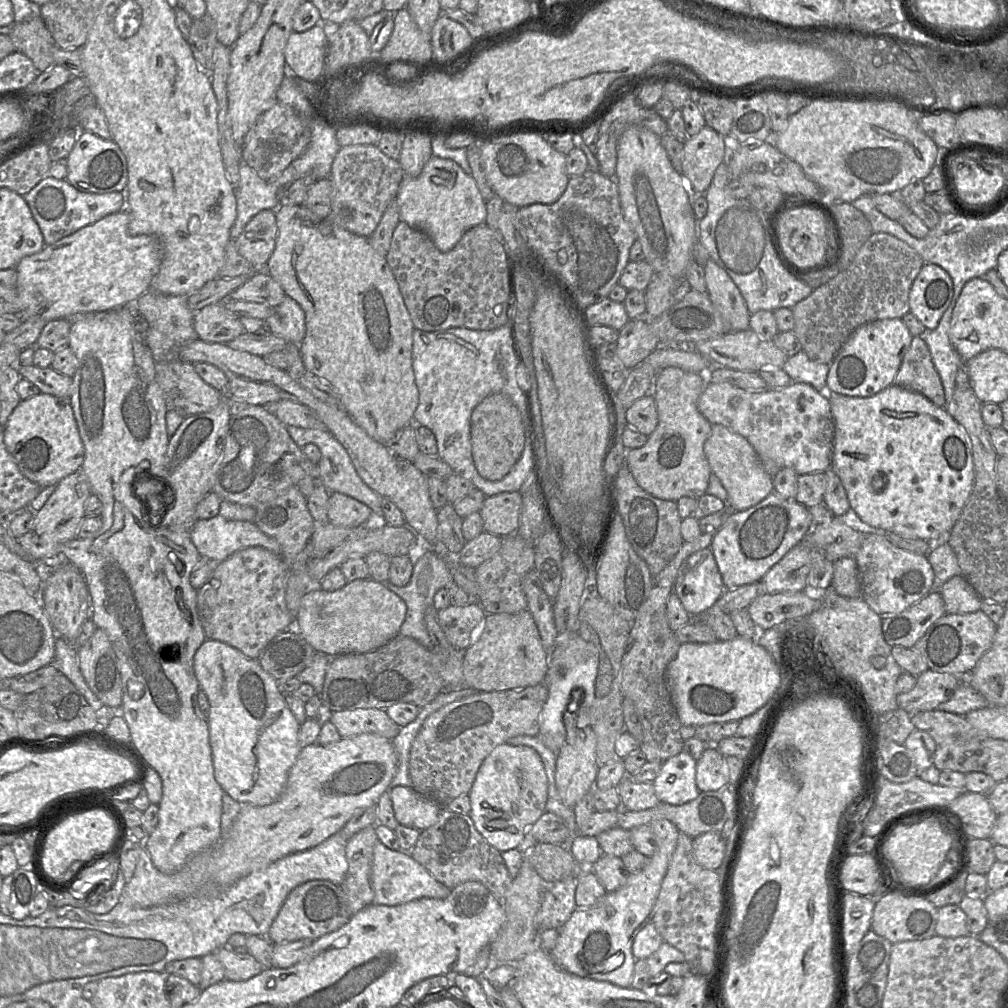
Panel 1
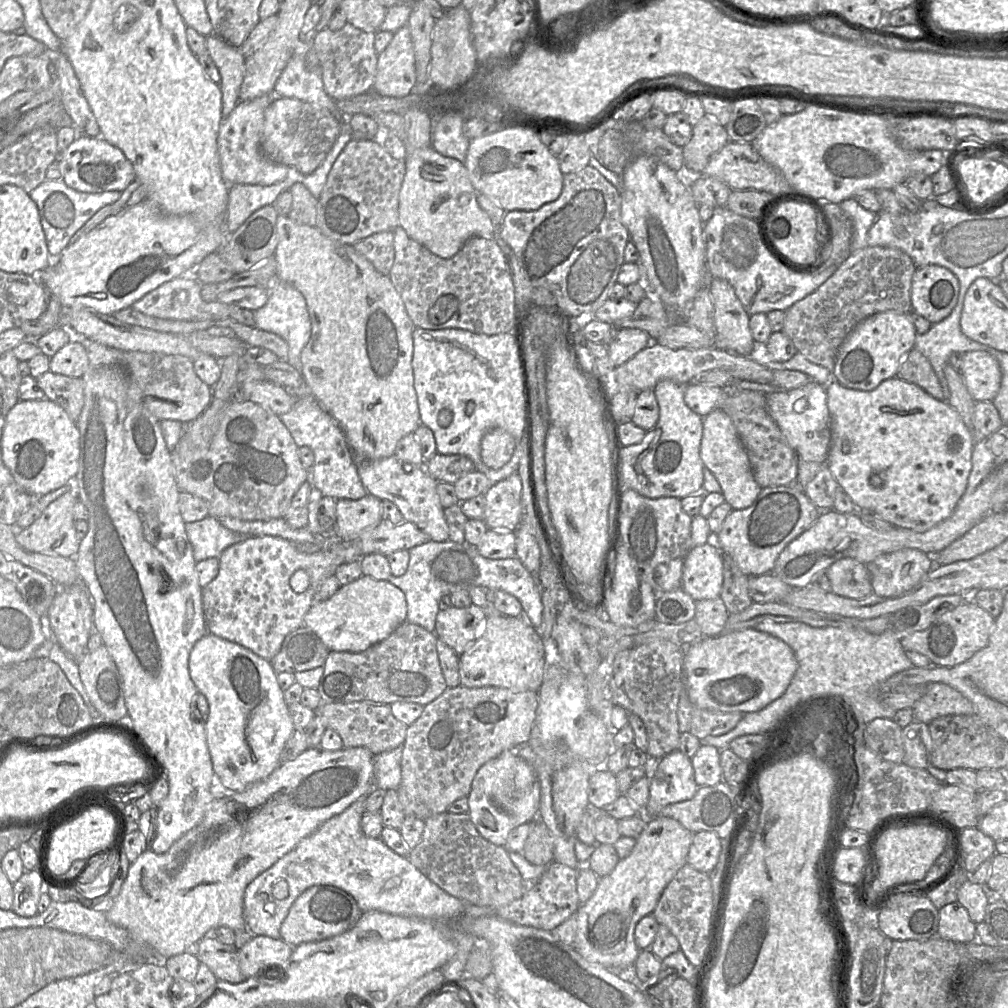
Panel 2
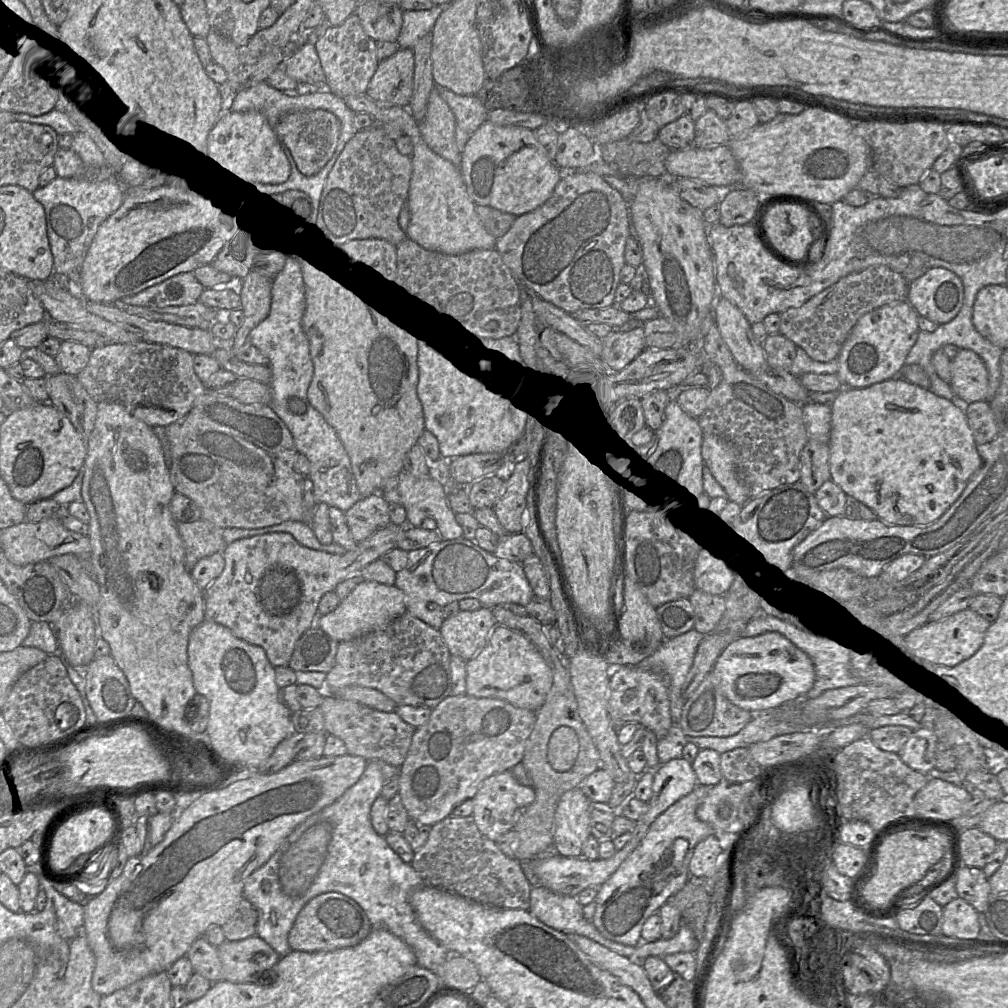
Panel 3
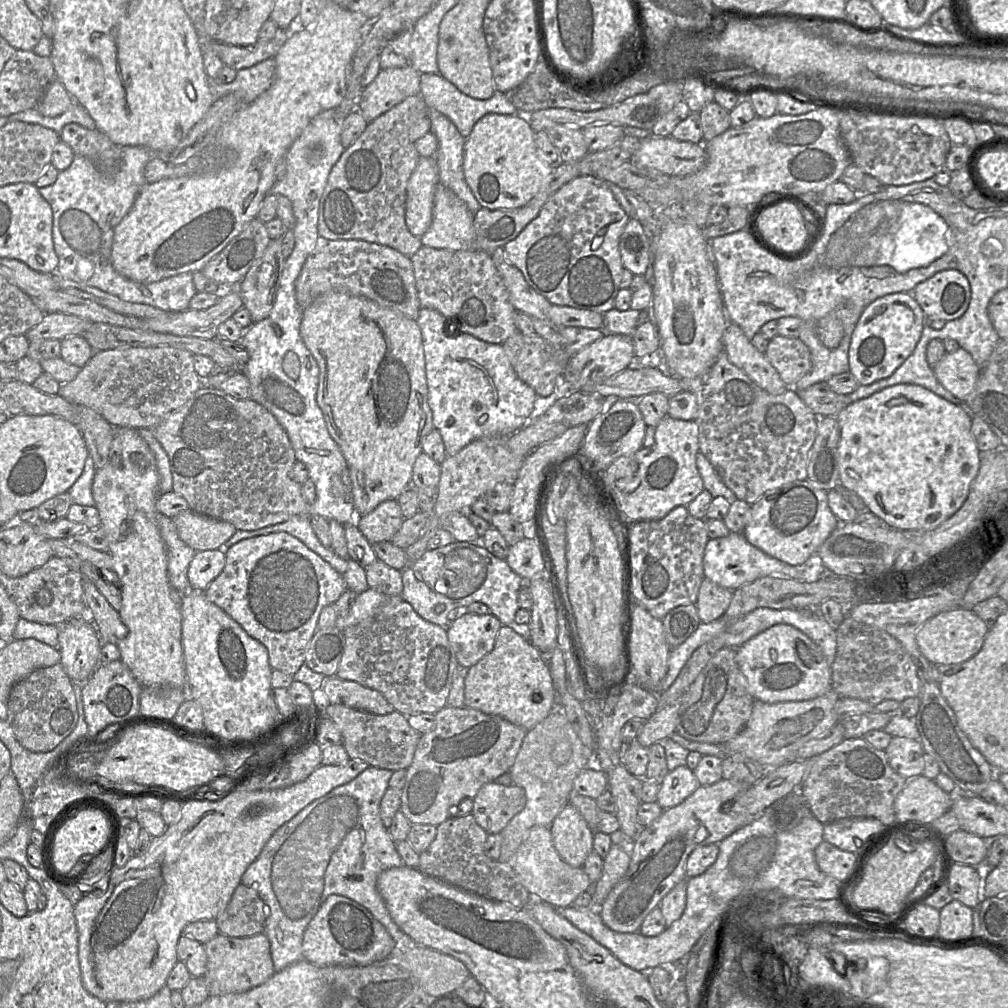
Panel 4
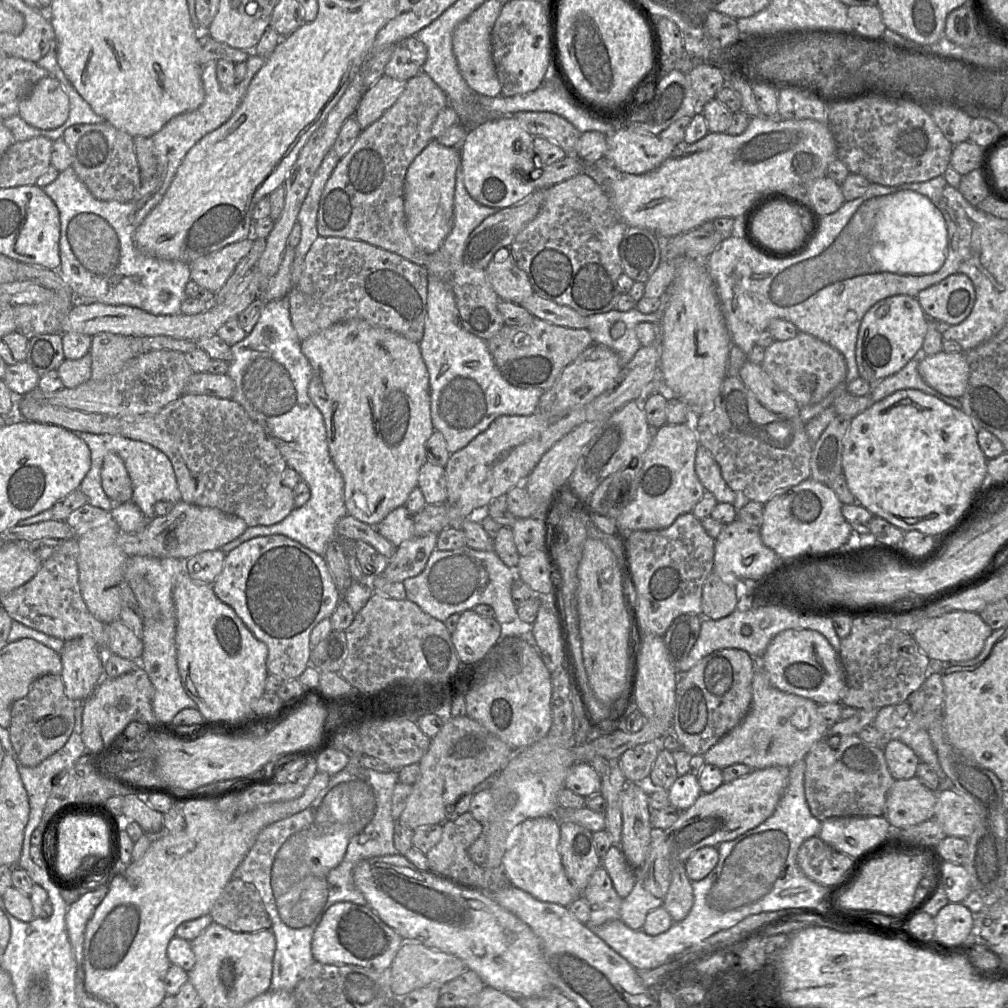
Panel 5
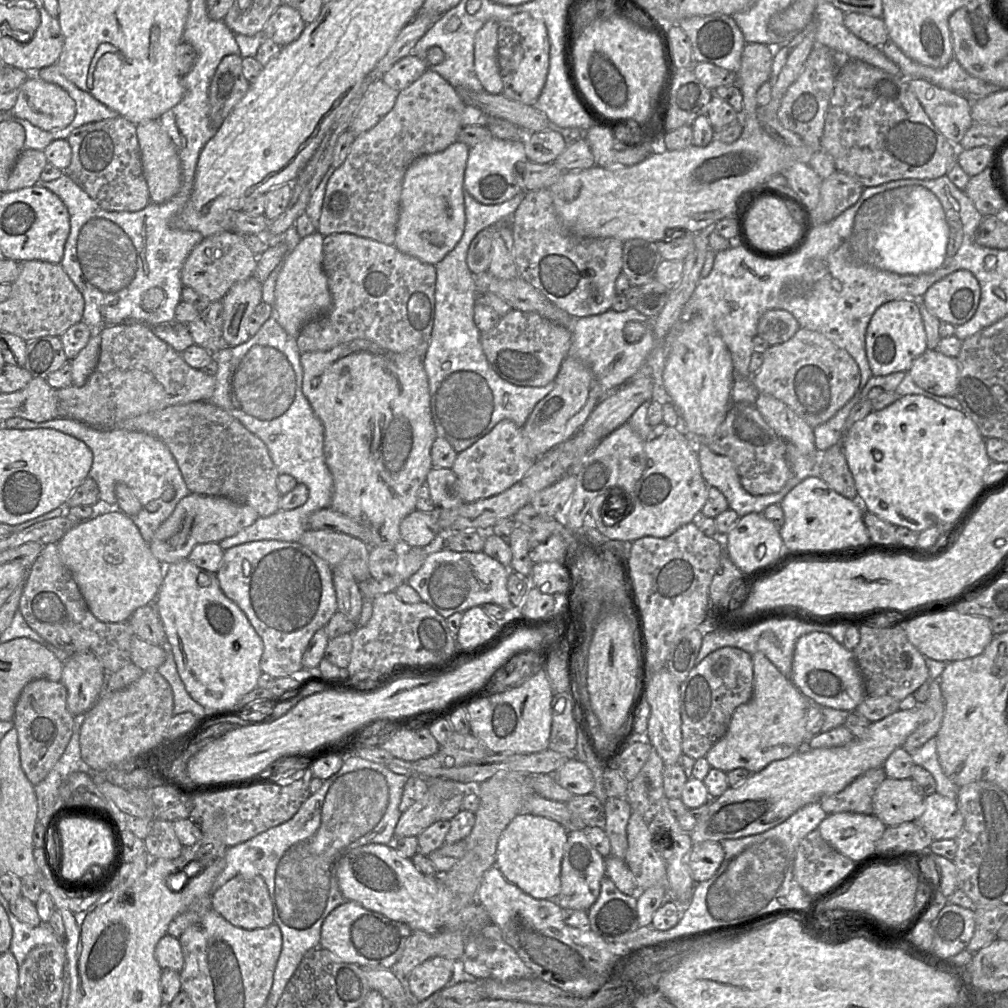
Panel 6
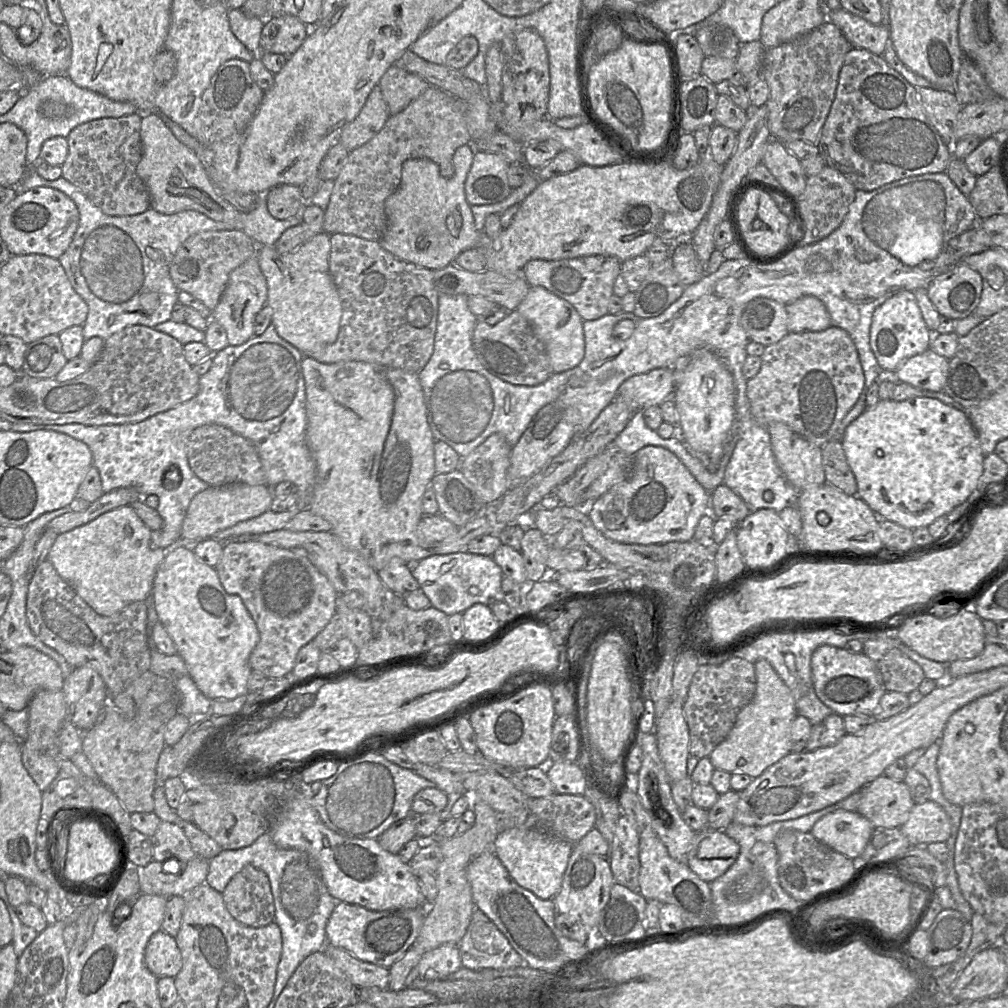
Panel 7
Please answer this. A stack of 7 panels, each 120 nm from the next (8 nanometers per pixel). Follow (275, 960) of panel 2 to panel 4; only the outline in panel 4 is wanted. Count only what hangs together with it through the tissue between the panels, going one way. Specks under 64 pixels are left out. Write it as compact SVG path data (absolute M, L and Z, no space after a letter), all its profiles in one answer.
M218 933L204 944L204 948L207 954L207 972L203 979L210 996L246 992L265 983L275 973L270 941L264 933L250 937L229 937Z

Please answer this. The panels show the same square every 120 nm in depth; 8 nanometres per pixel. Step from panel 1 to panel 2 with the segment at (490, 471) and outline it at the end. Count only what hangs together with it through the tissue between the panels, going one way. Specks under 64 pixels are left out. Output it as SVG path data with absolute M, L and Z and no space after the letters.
M504 429L489 430L481 440L482 462L491 469L500 469L512 457L515 449L514 438Z

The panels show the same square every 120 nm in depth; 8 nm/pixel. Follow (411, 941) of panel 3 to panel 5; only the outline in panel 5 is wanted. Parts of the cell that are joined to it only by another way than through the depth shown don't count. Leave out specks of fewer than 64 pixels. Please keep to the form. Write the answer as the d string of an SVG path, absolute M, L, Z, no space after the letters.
M349 763L345 769L331 776L326 788L306 809L265 827L233 872L233 879L252 883L256 887L272 921L276 948L271 991L293 991L304 971L314 963L311 951L313 933L331 905L352 902L368 906L366 898L354 884L353 870L362 860L398 854L394 846L396 821L391 814L392 794L398 782L398 771L381 773Z

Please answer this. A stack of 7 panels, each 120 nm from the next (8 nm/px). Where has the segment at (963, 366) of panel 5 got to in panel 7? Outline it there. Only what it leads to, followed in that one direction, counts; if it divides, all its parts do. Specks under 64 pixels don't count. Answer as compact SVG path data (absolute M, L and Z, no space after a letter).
M928 348L905 360L896 370L901 382L916 388L940 392L947 381L949 360Z

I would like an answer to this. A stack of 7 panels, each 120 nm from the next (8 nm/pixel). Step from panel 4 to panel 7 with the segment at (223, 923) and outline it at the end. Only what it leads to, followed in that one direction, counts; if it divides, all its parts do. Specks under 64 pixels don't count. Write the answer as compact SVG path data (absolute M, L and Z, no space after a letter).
M245 866L234 875L222 896L229 913L246 926L263 927L275 920L270 880L253 866Z

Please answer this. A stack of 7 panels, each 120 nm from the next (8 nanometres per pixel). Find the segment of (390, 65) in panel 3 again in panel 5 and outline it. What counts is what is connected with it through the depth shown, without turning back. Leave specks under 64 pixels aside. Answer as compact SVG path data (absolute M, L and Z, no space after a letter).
M383 75L365 91L355 113L362 130L377 121L397 101L406 82Z

